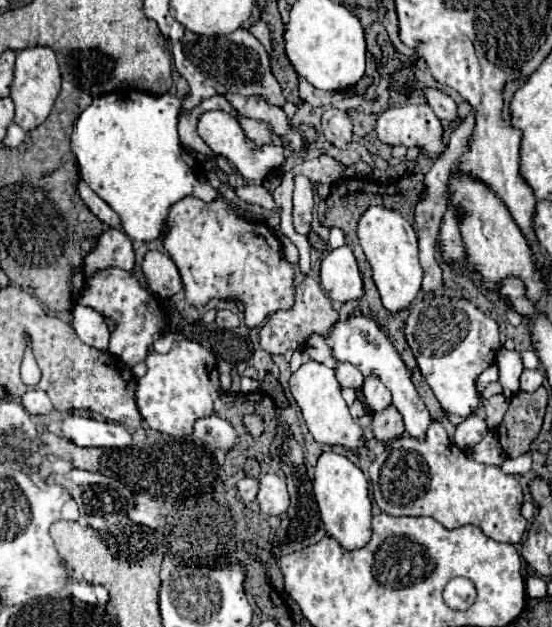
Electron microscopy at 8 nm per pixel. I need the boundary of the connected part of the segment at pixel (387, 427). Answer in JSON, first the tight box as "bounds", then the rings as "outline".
{"bounds":[373,404,405,442],"outline":[[[393,404],[387,406],[385,410],[373,414],[373,432],[375,432],[377,440],[381,440],[381,442],[395,440],[405,432],[403,418]]]}

